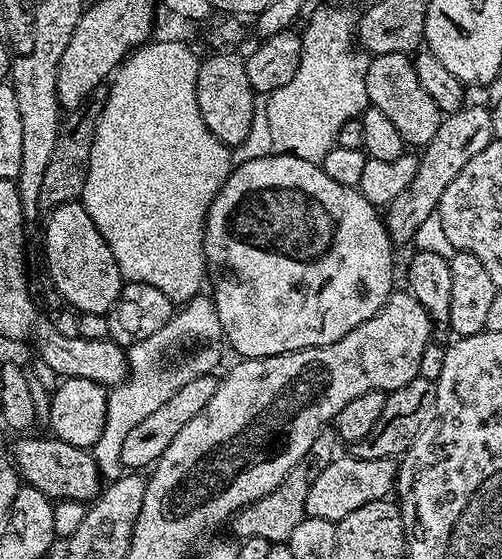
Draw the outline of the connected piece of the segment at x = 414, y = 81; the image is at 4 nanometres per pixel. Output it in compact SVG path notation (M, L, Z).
M403 52L383 53L374 55L369 59L369 67L365 70L367 81L367 97L369 106L379 109L379 113L385 114L395 125L399 137L410 148L423 149L435 137L439 129L443 113L431 101L427 89L419 82L419 73L415 73L413 59Z

